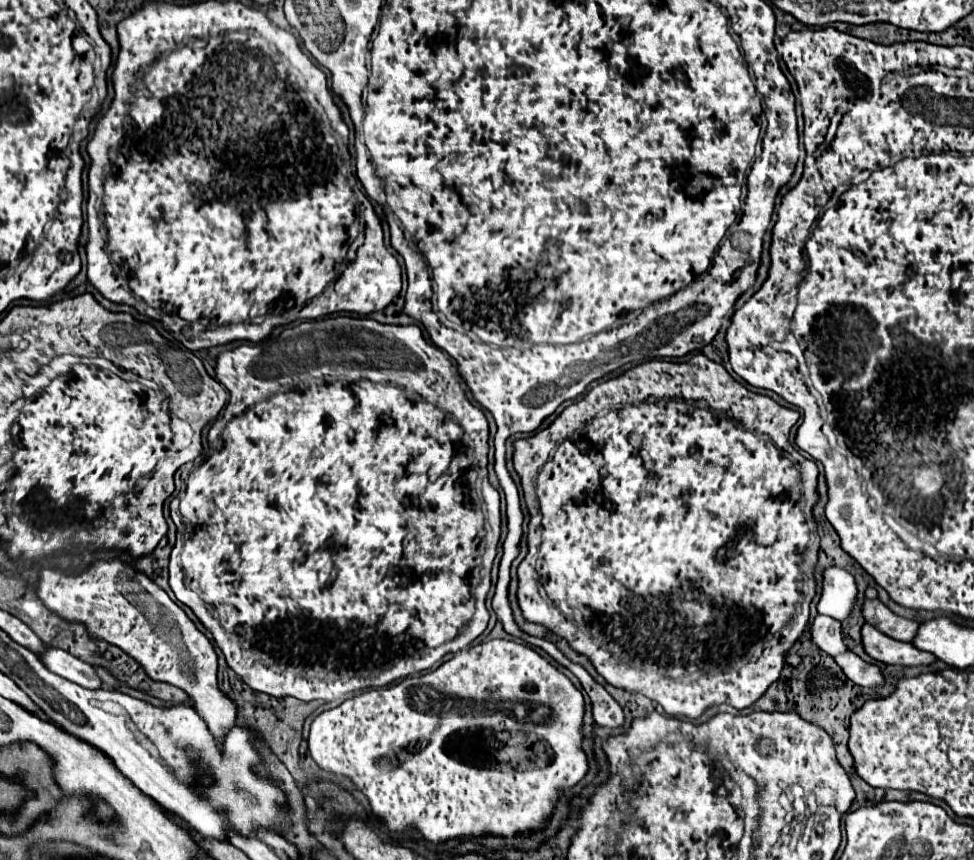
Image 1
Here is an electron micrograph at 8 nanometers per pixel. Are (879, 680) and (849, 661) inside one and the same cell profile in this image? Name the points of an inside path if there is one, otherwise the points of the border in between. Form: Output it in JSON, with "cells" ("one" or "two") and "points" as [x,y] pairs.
{"cells":"one","points":[[860,680]]}

